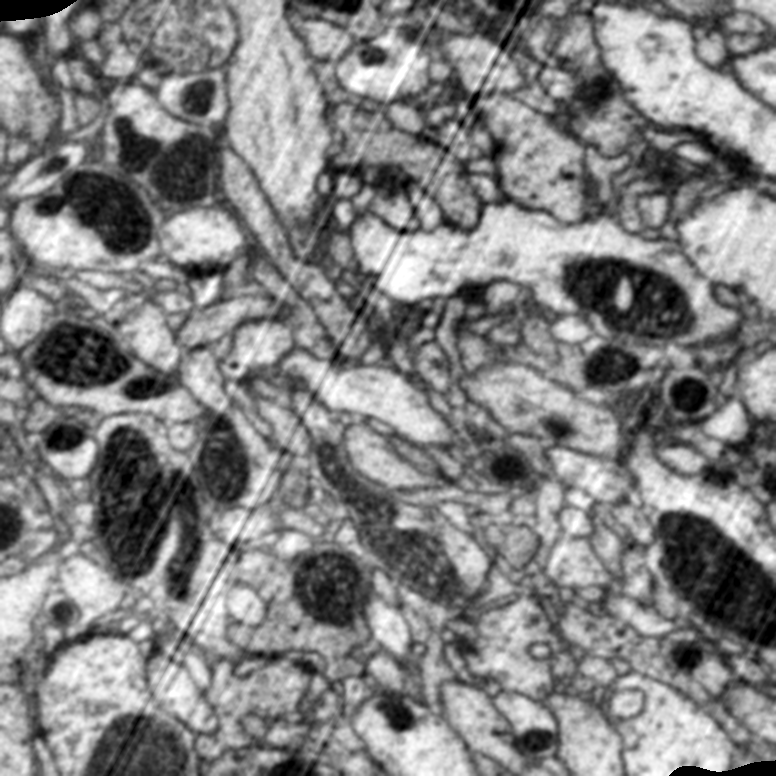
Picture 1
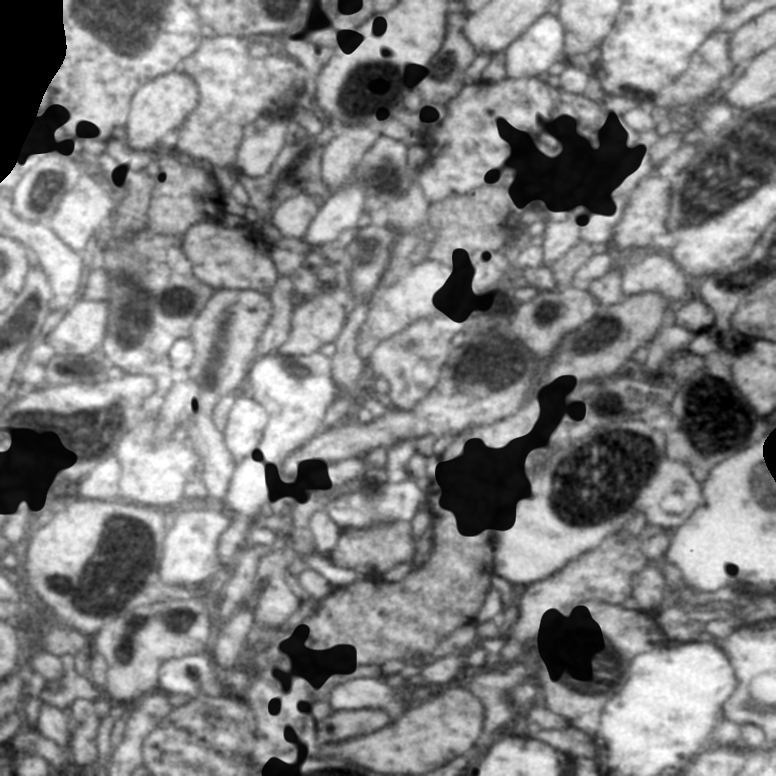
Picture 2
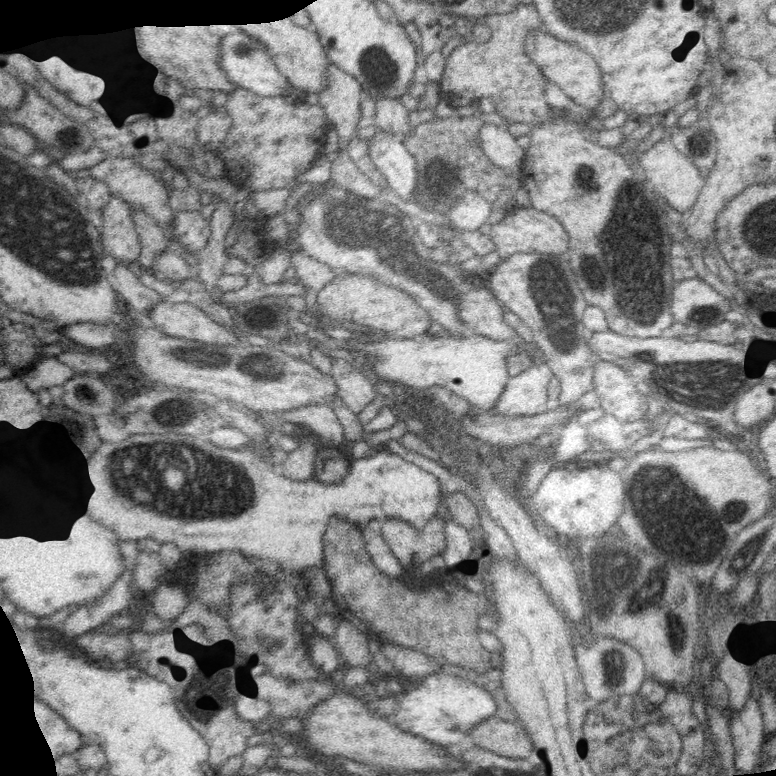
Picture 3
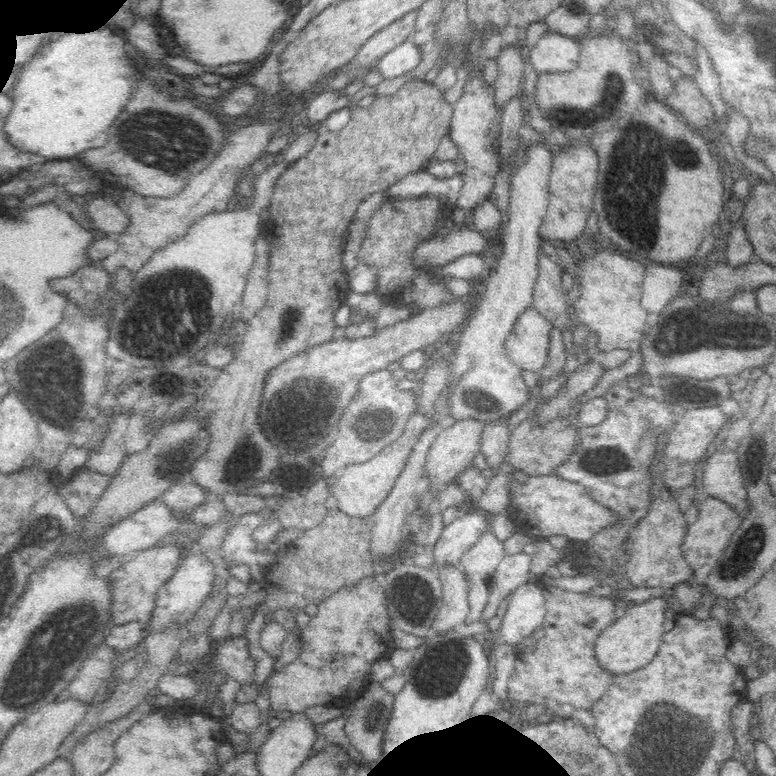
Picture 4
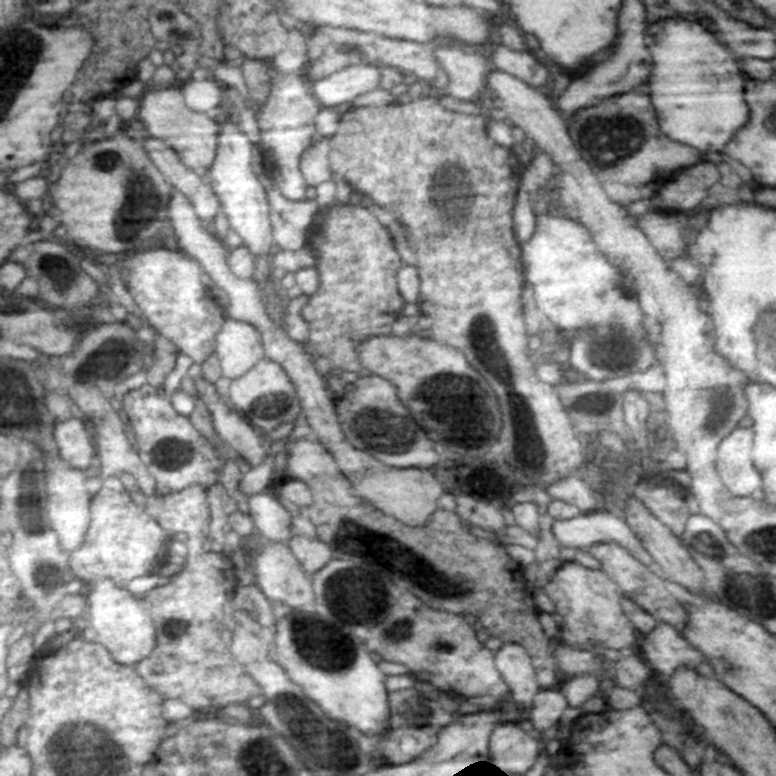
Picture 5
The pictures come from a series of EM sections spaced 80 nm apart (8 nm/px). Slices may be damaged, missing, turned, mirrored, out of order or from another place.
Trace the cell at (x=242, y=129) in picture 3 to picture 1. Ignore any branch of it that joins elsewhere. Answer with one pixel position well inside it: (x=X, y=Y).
(x=501, y=650)

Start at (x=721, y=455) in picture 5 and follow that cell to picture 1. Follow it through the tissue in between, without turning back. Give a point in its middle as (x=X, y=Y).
(x=774, y=388)

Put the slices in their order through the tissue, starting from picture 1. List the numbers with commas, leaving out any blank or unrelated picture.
1, 3, 2, 4, 5

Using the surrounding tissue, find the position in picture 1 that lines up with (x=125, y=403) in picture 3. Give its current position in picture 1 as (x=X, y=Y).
(x=654, y=383)

